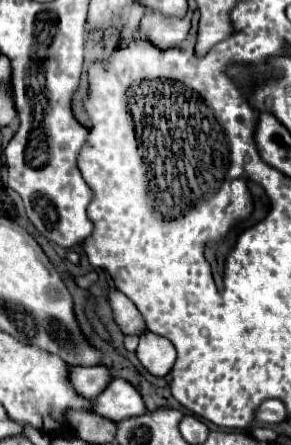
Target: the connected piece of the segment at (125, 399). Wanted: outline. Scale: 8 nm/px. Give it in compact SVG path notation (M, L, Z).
M115 377L107 383L103 393L95 397L93 413L117 423L119 419L143 415L145 407L139 391L125 379Z

